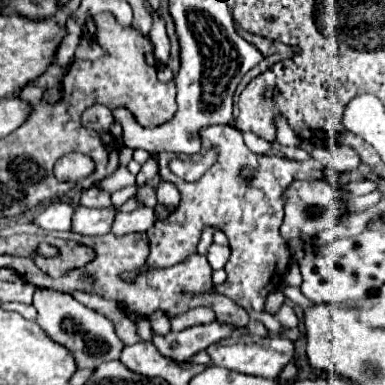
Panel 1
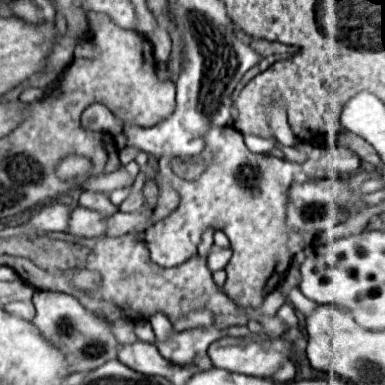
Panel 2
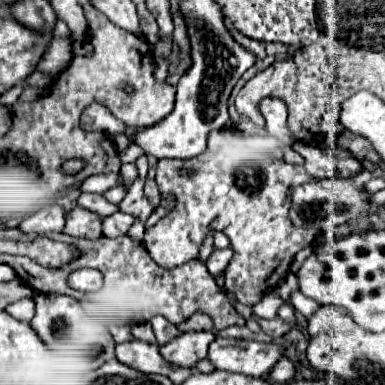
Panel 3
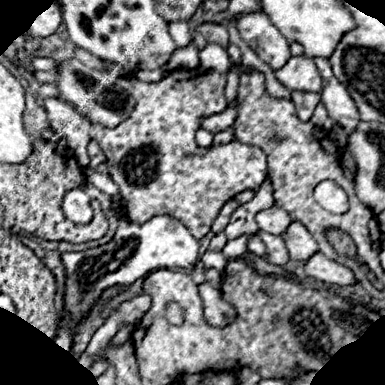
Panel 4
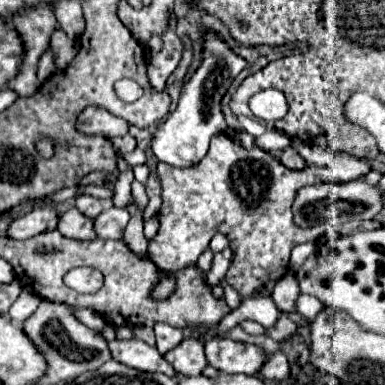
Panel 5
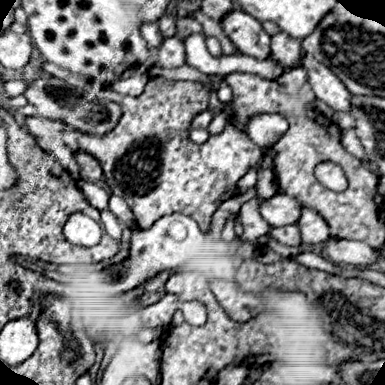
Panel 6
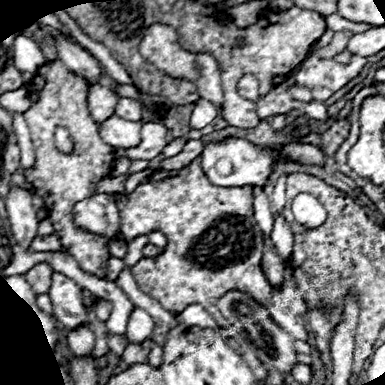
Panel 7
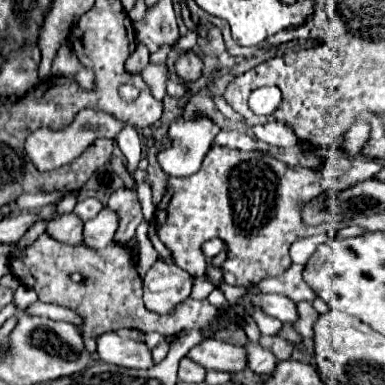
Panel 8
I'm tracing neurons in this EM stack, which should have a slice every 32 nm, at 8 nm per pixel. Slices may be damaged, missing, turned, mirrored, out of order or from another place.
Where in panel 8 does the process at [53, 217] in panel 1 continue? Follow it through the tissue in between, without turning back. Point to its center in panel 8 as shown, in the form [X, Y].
[10, 231]

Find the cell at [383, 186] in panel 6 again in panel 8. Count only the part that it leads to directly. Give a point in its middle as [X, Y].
[25, 297]

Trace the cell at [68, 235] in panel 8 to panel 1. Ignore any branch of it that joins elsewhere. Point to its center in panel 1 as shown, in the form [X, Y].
[88, 221]

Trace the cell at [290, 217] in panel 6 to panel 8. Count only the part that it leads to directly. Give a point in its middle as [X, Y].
[99, 232]

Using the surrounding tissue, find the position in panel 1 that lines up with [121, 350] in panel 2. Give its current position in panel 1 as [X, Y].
[121, 350]

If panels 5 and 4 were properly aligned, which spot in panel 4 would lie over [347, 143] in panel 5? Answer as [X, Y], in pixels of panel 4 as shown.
[43, 129]

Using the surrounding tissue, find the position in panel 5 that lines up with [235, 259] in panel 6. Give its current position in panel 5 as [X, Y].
[121, 158]

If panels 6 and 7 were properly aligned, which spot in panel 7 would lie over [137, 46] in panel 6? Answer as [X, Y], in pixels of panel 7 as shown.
[171, 348]

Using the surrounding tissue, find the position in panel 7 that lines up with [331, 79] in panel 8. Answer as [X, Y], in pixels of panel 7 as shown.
[360, 257]

